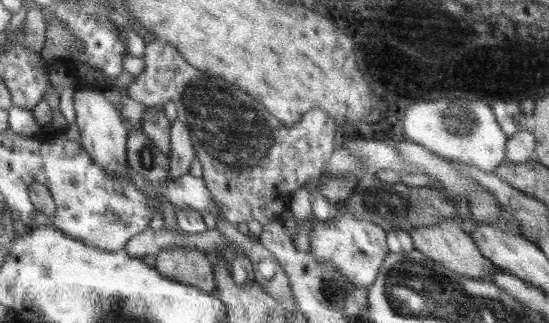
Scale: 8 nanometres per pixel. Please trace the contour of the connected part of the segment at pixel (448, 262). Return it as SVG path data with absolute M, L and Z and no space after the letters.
M452 220L415 227L409 231L409 234L416 250L420 250L424 255L430 257L430 259L440 262L444 267L450 268L452 271L458 272L463 276L486 280L494 272L502 270L500 267L494 265L477 248L477 245L468 234L467 228L463 228L463 226Z

